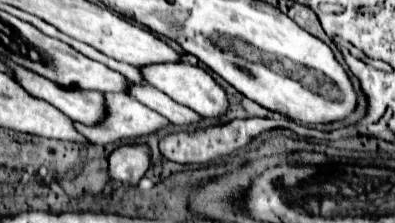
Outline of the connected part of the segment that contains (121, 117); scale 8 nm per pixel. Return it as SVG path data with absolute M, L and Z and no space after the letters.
M106 94L106 98L108 110L112 110L108 126L80 126L80 130L84 130L94 144L106 146L128 138L144 138L170 126L162 114L150 110L128 94Z

